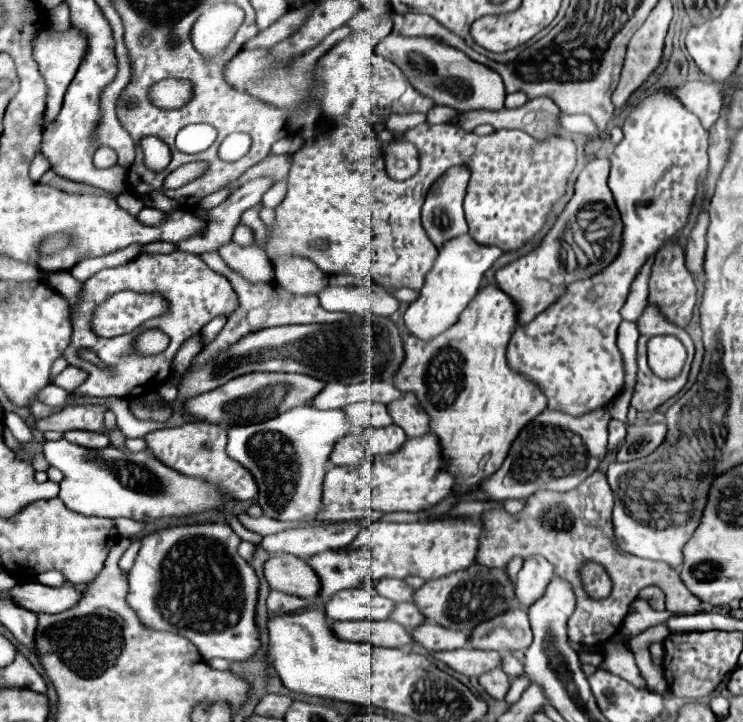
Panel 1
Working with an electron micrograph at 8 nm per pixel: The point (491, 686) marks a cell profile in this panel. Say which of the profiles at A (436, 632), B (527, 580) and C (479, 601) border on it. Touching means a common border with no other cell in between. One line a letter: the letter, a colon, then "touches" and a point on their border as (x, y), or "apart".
A: apart
B: apart
C: apart

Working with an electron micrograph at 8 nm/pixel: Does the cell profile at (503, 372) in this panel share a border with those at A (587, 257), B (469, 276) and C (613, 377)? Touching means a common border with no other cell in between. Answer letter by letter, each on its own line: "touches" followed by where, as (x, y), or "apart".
A: touches (511, 298)
B: touches (446, 328)
C: touches (521, 373)

